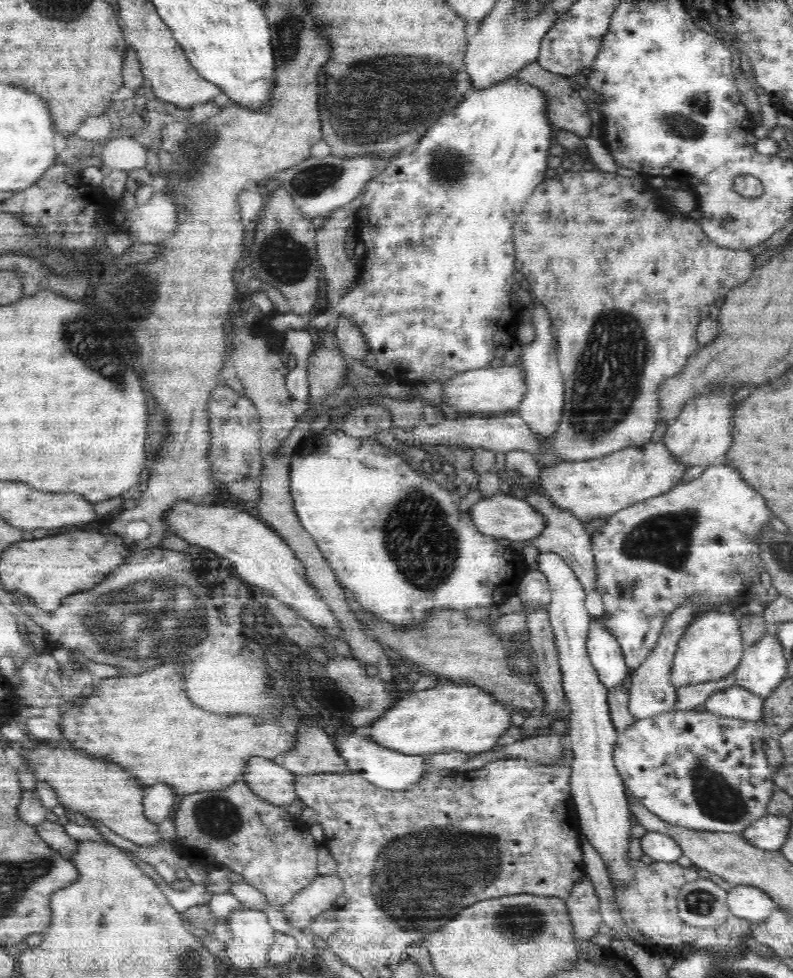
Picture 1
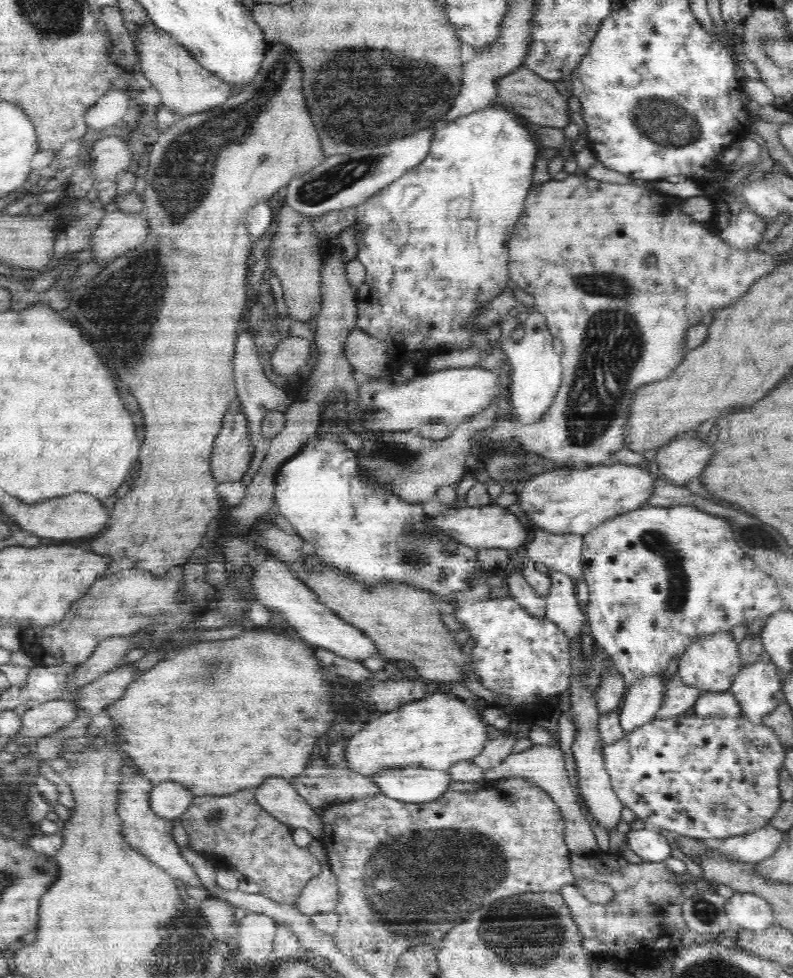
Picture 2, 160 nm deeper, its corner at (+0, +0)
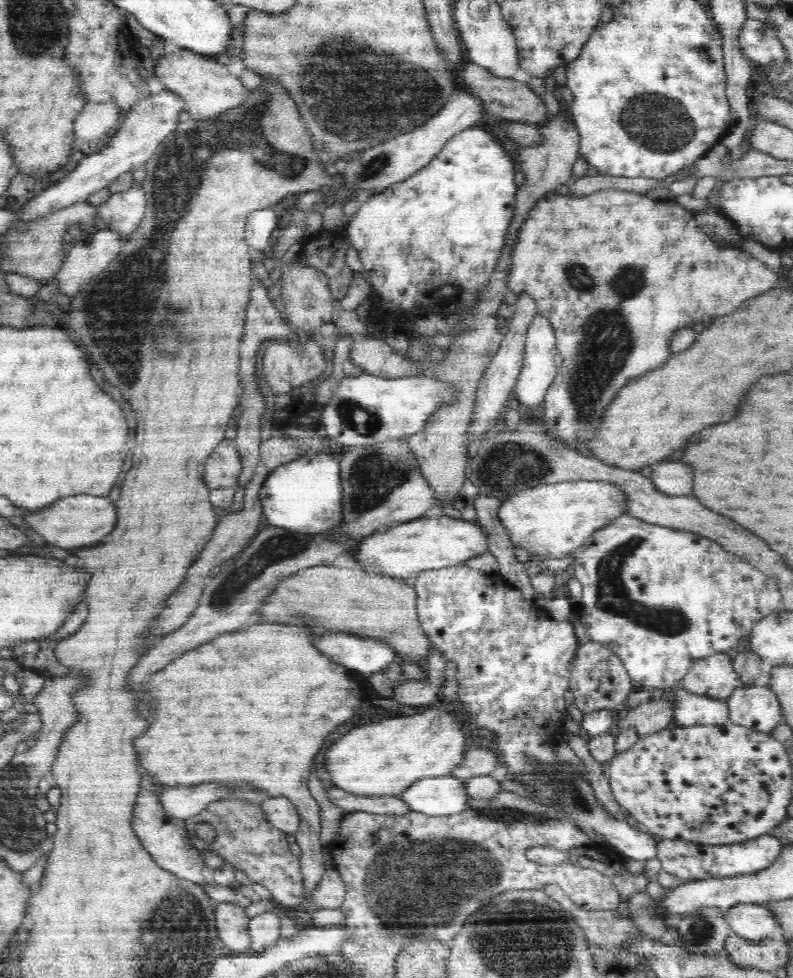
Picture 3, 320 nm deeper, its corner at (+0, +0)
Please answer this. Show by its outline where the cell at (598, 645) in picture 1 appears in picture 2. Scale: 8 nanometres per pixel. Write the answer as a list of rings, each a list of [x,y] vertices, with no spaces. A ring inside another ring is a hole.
[[[609,658],[609,668],[604,670],[602,684],[594,693],[595,705],[599,714],[602,715],[616,710],[627,687],[628,685],[622,675],[616,670],[612,660]]]

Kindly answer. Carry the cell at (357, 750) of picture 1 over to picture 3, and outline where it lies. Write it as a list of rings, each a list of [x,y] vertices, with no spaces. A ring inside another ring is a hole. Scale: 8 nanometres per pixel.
[[[452,774],[416,780],[400,795],[412,811],[428,816],[452,816],[470,808],[465,784]]]

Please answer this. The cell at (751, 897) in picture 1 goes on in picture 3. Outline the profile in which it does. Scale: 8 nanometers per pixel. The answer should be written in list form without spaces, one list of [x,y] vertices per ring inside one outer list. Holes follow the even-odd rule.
[[[736,904],[725,914],[730,928],[746,940],[764,940],[771,938],[777,920],[767,904]]]

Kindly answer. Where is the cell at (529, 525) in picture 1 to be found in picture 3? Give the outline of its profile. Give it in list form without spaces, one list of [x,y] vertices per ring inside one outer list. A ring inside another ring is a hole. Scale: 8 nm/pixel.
[[[442,515],[439,518],[421,517],[391,527],[384,533],[375,533],[360,543],[358,552],[353,556],[365,572],[405,580],[417,572],[456,567],[470,558],[487,554],[489,546],[486,529],[478,522],[468,523]]]

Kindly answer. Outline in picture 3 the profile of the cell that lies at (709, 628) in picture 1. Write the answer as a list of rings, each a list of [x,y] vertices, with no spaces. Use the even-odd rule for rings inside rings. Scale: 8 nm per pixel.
[[[717,653],[699,659],[679,685],[688,692],[727,701],[734,689],[742,686],[726,653]]]

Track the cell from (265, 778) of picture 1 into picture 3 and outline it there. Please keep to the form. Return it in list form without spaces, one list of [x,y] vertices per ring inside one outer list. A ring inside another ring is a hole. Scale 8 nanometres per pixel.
[[[265,796],[260,805],[267,819],[278,830],[293,835],[298,832],[301,823],[300,815],[289,798],[285,796]]]

